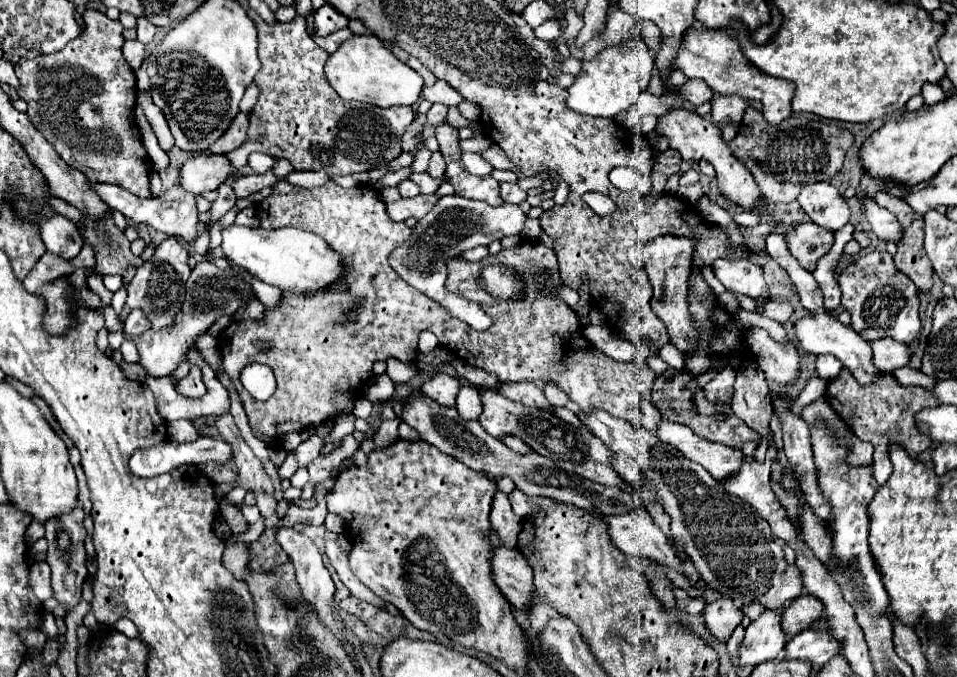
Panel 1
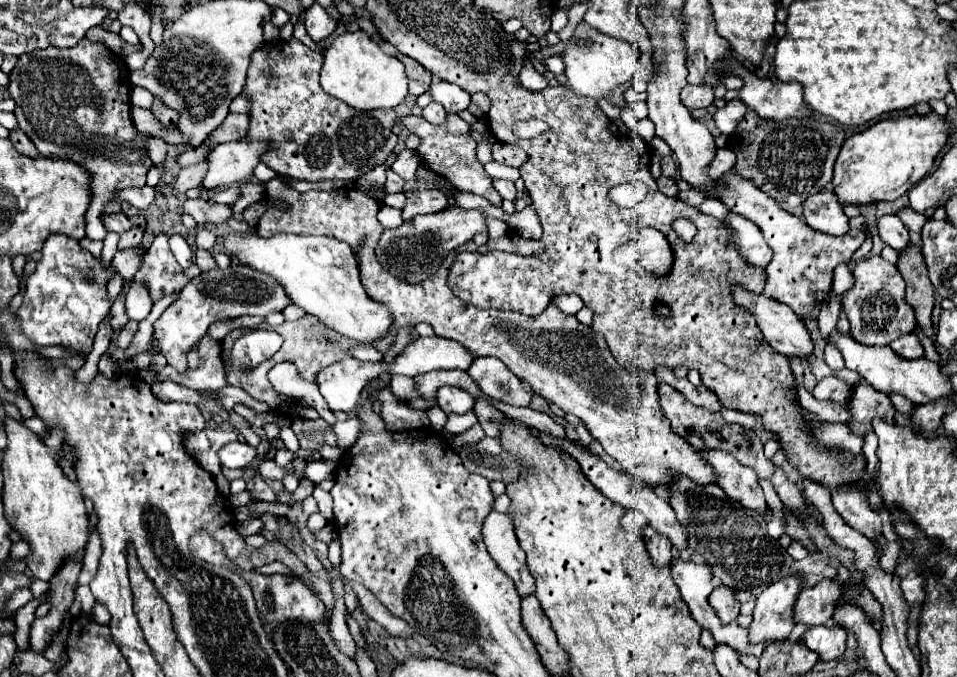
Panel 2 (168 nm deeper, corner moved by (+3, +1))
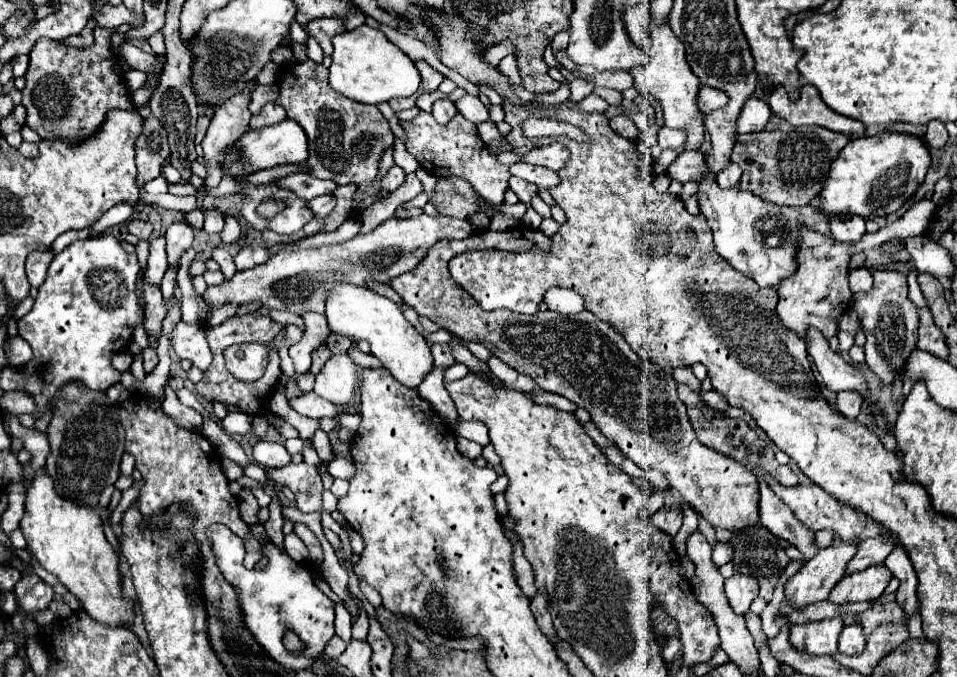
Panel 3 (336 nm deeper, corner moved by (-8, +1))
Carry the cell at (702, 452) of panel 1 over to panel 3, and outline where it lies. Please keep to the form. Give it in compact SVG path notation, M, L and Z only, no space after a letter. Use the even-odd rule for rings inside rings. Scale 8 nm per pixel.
M759 477L759 523L767 527L773 535L779 535L793 543L801 553L803 559L811 559L817 549L813 545L813 533L807 531L797 519L793 519L787 505L773 493L773 489Z

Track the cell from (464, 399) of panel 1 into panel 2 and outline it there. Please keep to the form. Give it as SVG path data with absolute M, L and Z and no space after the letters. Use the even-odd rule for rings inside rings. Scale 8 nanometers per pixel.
M468 411L464 415L448 415L448 421L446 421L446 425L444 425L442 431L448 433L448 435L456 435L456 433L468 431L476 423L478 423L478 419L476 419L474 411Z

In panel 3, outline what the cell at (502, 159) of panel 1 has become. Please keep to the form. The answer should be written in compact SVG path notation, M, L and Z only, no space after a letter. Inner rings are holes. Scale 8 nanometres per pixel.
M553 143L549 147L541 147L541 149L533 149L525 155L521 155L521 161L525 163L531 163L531 165L543 165L543 167L549 167L553 171L559 171L565 167L565 161L569 157L569 151L563 143Z

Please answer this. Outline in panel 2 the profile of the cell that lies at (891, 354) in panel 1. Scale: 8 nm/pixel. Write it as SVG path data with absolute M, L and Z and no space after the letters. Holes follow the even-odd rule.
M908 333L896 341L890 343L890 347L904 359L918 359L918 357L924 357L924 347L922 343L918 341L918 337L914 333Z

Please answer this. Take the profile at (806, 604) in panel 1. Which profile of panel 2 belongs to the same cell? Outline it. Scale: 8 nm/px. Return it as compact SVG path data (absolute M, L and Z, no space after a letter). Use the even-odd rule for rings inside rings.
M820 581L810 589L802 589L794 605L794 621L808 627L824 625L834 615L842 591L844 585L838 585L836 581Z

